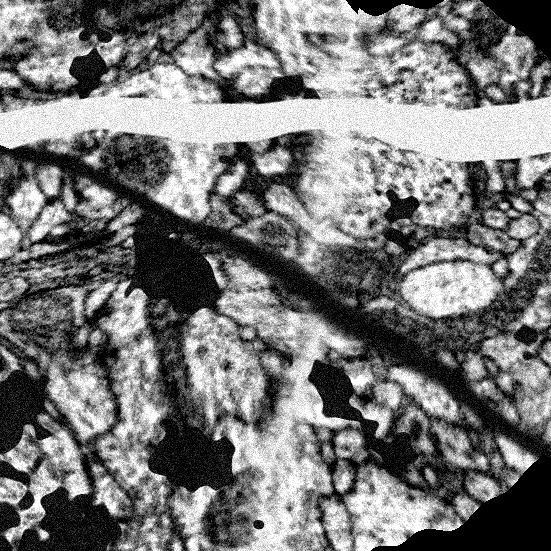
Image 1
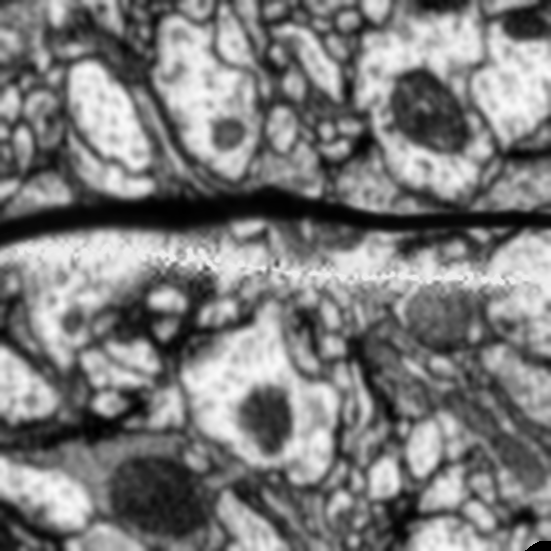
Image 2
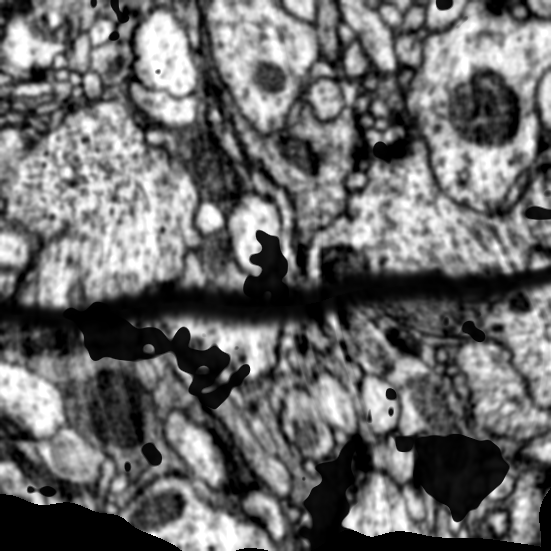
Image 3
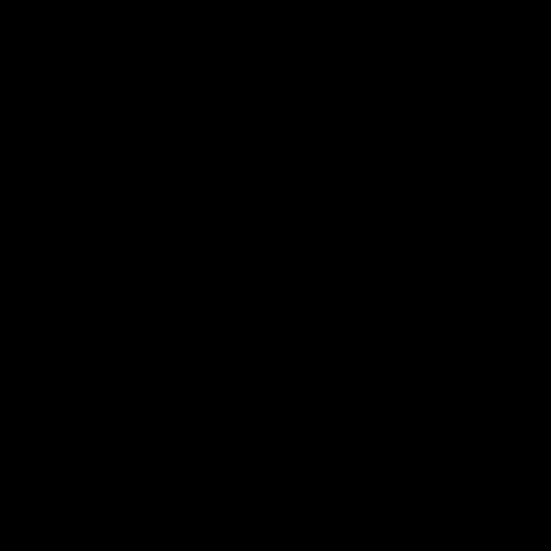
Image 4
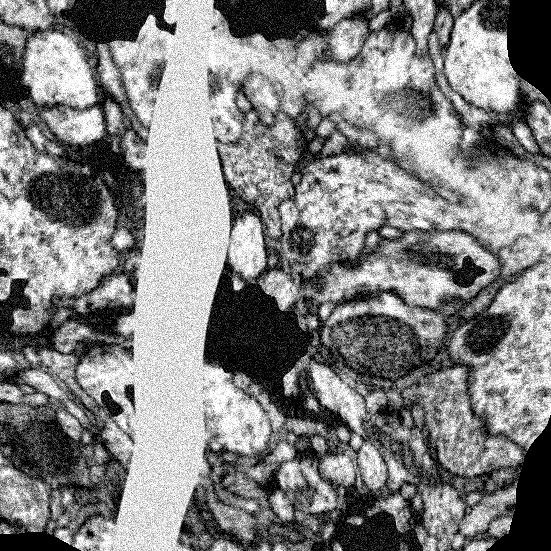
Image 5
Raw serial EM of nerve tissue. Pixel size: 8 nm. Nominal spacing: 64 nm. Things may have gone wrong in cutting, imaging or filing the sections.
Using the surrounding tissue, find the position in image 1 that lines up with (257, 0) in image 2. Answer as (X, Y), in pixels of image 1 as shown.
(432, 442)

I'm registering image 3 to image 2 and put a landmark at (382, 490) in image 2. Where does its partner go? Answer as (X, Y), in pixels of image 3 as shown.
(335, 416)

